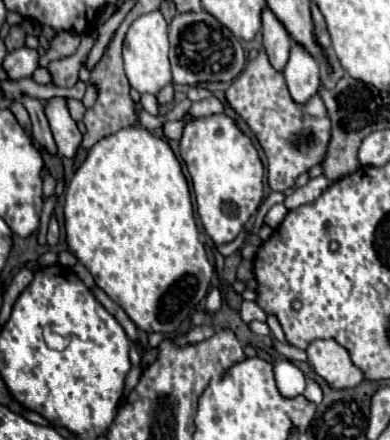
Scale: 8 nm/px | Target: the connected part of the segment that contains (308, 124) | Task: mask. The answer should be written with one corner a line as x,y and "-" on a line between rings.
260,51
246,71
228,87
226,99
250,125
266,153
268,185
272,191
288,191
302,173
322,161
330,137
330,121
322,97
316,95
306,105
296,105
288,93
284,77
272,69
264,51

